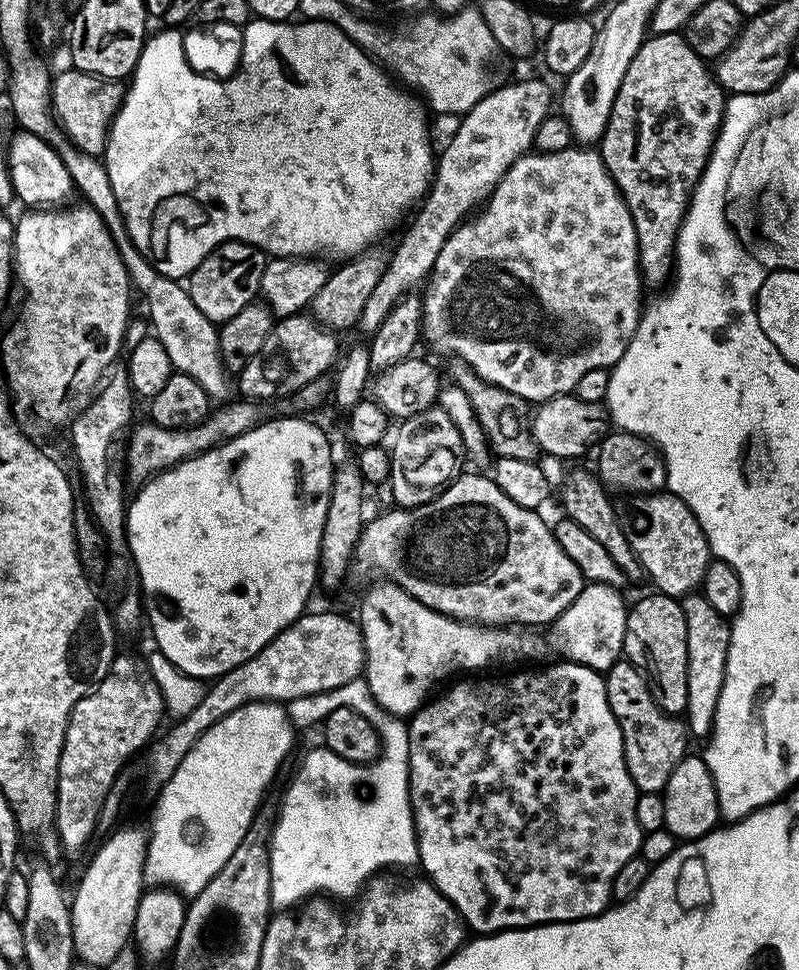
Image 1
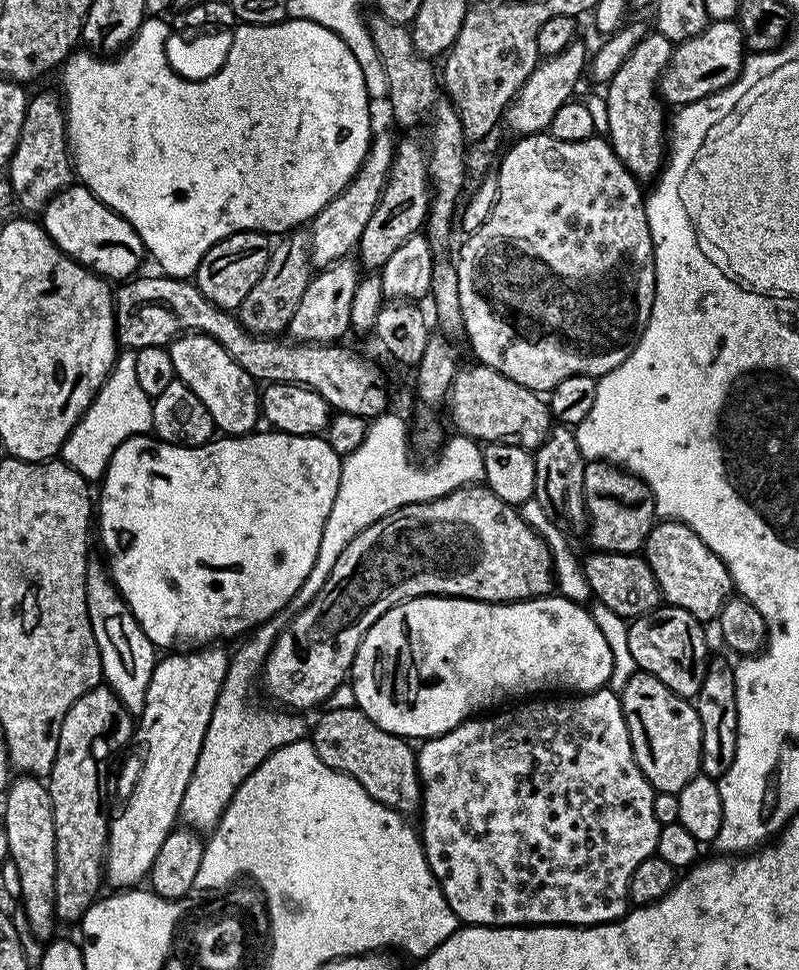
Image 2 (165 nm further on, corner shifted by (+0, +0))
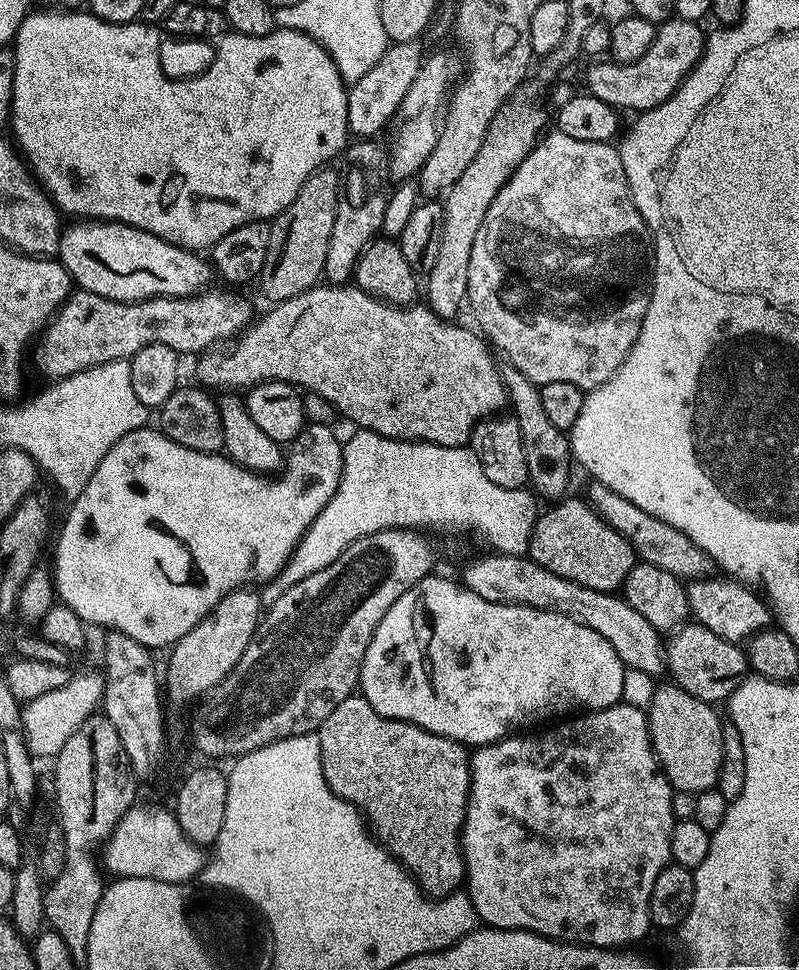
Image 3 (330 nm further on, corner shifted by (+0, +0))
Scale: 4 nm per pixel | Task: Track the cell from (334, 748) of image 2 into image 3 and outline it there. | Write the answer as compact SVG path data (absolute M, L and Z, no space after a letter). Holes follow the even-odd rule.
M353 694L342 702L338 702L338 706L334 706L330 718L326 718L326 722L320 724L318 735L320 738L322 774L324 775L324 780L330 786L330 790L334 794L341 796L347 804L353 804L355 808L360 809L370 825L375 839L379 840L400 861L401 866L419 884L420 891L425 896L439 898L441 896L449 896L450 893L457 891L465 883L464 855L460 853L460 828L464 825L464 815L468 809L468 791L472 785L472 766L469 749L465 745L458 743L457 740L451 740L445 736L428 732L426 729L418 727L417 724L411 724L405 720L391 720L382 714L378 714L374 710L374 706L370 706L370 702L363 694Z

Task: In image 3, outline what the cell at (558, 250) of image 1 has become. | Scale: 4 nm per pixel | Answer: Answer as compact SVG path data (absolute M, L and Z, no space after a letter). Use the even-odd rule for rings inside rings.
M559 130L550 132L518 165L512 177L505 182L500 193L494 198L490 210L486 210L486 218L478 230L478 238L474 238L474 250L470 250L467 303L470 308L472 304L473 310L476 311L476 320L481 328L479 331L485 341L497 353L500 351L507 363L518 366L518 370L522 370L526 378L530 378L538 385L550 382L570 382L579 388L591 390L602 386L620 369L642 330L642 322L646 318L646 310L650 306L652 297L656 249L652 242L652 234L648 231L648 224L642 218L638 206L632 200L632 192L628 189L628 179L626 170L622 166L619 147L608 142L590 142L582 138L570 138L570 134Z

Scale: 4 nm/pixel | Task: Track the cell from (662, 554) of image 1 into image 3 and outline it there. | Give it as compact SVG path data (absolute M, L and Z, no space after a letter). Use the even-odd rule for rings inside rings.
M713 574L687 585L688 611L695 623L706 626L706 630L714 630L718 638L726 638L735 644L747 641L748 637L773 623L774 613L771 607L759 595L756 597L749 585L731 578L719 580L718 576Z

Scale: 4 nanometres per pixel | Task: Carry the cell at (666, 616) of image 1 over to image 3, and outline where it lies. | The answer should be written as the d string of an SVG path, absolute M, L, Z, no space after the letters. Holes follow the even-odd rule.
M688 622L667 637L666 672L679 688L694 694L694 698L724 702L738 690L750 669L747 651L740 644L718 638L718 634L714 634L714 630L706 630L706 626Z

